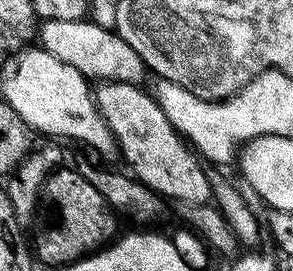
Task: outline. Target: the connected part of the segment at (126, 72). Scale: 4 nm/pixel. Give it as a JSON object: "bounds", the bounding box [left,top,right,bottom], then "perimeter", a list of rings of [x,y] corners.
{"bounds":[37,18,145,84],"perimeter":[[[90,18],[82,20],[45,20],[37,28],[38,43],[53,58],[73,66],[91,82],[110,82],[119,80],[123,84],[141,81],[145,73],[142,58],[135,53],[133,46],[120,38],[118,32],[97,26]]]}

